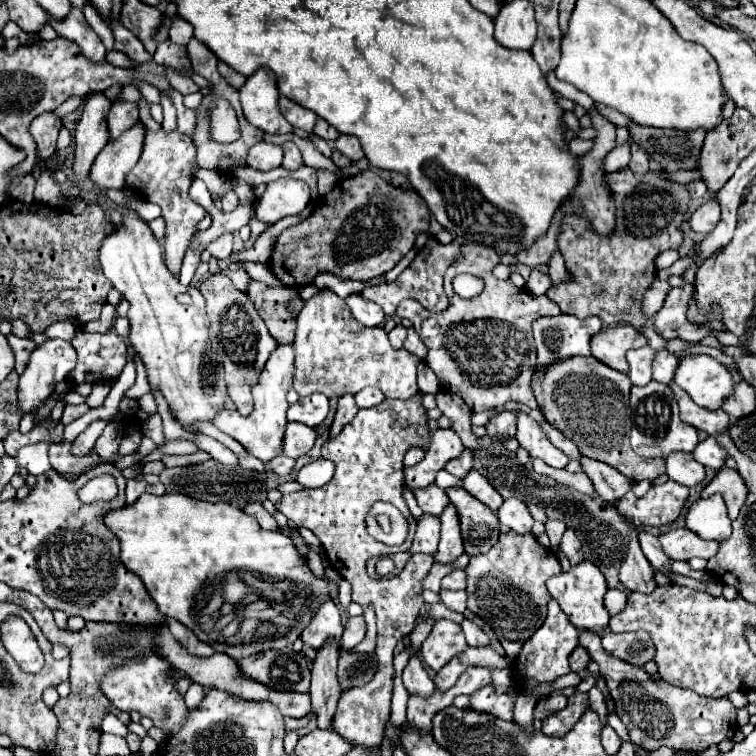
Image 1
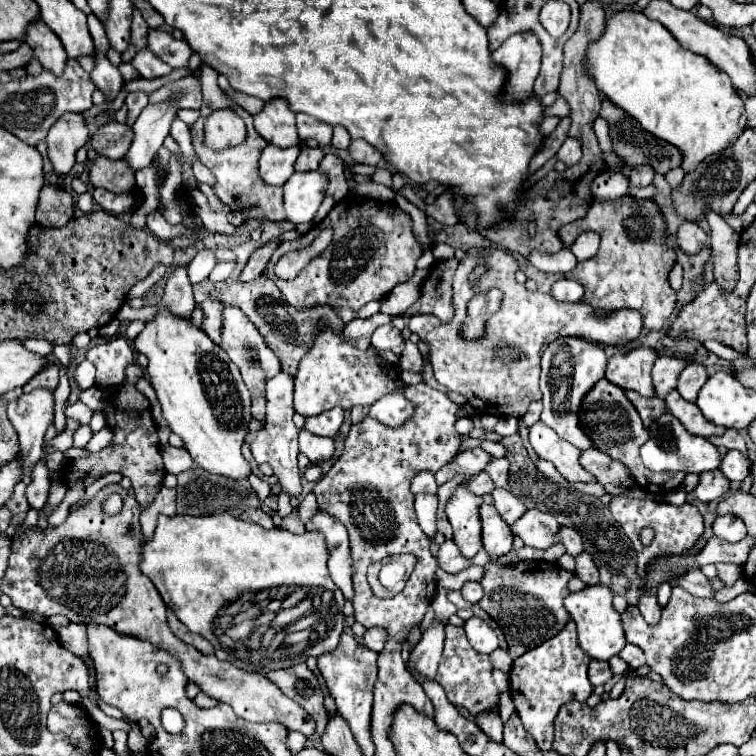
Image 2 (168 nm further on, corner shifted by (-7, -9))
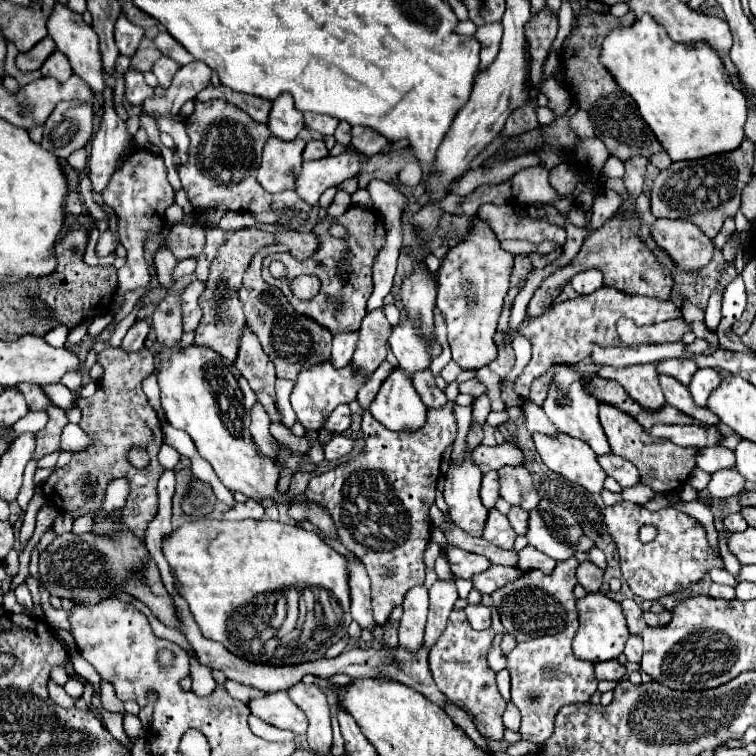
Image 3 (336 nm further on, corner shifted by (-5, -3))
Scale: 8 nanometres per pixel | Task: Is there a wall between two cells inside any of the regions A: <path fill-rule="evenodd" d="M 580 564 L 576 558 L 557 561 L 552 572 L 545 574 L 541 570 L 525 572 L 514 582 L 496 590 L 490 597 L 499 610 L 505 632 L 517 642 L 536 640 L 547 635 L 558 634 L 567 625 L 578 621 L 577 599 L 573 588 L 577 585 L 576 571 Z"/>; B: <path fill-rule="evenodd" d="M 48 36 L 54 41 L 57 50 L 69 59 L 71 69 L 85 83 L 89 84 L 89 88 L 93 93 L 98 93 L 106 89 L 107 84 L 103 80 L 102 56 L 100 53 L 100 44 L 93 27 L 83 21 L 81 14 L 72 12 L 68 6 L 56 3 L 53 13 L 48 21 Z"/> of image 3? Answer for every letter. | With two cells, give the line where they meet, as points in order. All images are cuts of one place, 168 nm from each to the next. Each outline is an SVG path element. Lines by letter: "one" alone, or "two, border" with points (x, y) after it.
A: one
B: one

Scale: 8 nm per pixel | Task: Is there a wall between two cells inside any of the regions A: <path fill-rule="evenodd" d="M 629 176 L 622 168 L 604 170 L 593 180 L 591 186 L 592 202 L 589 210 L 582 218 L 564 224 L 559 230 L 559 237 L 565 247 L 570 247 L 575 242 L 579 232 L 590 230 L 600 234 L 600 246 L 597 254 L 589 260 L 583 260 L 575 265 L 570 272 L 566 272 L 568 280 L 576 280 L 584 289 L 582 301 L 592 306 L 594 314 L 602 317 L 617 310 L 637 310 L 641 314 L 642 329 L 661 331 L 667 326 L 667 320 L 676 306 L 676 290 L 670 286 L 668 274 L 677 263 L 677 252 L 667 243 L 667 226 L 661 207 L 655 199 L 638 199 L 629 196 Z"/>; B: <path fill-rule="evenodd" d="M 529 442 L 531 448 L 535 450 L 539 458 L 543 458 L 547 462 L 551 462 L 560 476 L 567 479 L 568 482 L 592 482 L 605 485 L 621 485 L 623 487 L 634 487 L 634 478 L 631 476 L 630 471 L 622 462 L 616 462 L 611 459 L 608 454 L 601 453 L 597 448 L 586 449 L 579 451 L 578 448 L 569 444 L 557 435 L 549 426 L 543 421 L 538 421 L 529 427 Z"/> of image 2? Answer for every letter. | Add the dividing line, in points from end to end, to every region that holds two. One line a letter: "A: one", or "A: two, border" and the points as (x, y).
A: two, border (626, 194), (614, 199), (593, 198)
B: two, border (581, 451), (578, 462), (597, 481)

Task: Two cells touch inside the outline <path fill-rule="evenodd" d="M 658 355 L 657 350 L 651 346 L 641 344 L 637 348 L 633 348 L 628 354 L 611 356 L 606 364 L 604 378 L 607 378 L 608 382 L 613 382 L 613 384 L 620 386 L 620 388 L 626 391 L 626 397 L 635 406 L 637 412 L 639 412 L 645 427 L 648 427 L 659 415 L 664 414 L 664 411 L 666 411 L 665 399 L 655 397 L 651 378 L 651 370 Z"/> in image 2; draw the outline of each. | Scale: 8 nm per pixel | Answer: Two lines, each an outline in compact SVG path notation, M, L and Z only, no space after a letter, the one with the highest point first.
M641 344L628 354L611 356L604 378L625 391L636 391L641 396L651 398L655 396L651 370L658 355L651 346Z
M631 390L626 391L626 397L639 412L645 427L648 427L659 415L664 414L664 411L666 411L665 399L655 396L647 398Z

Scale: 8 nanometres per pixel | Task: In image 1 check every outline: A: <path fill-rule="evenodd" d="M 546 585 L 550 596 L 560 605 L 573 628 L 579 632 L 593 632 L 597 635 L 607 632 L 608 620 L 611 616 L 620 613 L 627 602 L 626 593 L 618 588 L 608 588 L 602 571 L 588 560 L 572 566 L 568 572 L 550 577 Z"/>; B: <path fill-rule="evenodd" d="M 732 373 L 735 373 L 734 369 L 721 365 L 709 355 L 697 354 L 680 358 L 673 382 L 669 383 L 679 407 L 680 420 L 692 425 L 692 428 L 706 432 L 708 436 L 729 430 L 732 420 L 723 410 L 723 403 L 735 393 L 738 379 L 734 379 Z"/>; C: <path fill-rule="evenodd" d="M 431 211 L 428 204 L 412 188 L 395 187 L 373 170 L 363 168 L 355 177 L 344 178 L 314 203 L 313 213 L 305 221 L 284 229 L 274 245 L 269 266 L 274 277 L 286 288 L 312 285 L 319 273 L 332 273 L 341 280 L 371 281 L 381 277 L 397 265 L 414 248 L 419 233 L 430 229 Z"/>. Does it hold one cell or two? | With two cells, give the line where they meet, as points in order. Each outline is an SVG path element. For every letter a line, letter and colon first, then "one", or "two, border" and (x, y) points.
A: two, border (609, 588), (603, 594), (602, 602), (605, 609), (611, 615)
B: two, border (672, 382), (675, 382), (698, 405), (709, 409), (722, 410)
C: one

